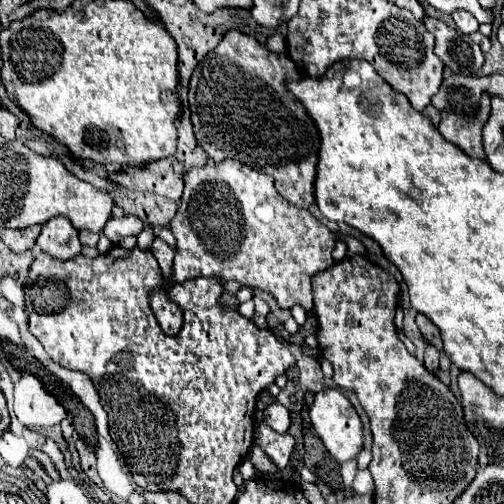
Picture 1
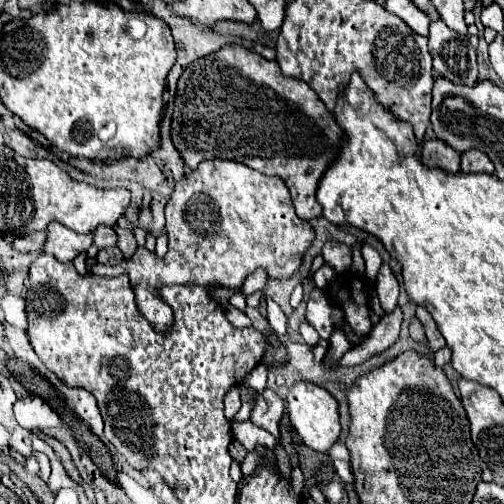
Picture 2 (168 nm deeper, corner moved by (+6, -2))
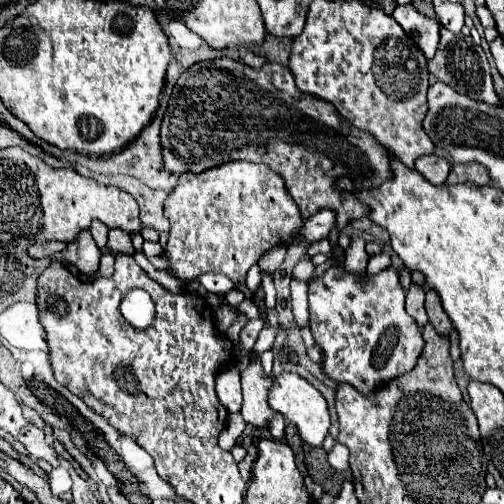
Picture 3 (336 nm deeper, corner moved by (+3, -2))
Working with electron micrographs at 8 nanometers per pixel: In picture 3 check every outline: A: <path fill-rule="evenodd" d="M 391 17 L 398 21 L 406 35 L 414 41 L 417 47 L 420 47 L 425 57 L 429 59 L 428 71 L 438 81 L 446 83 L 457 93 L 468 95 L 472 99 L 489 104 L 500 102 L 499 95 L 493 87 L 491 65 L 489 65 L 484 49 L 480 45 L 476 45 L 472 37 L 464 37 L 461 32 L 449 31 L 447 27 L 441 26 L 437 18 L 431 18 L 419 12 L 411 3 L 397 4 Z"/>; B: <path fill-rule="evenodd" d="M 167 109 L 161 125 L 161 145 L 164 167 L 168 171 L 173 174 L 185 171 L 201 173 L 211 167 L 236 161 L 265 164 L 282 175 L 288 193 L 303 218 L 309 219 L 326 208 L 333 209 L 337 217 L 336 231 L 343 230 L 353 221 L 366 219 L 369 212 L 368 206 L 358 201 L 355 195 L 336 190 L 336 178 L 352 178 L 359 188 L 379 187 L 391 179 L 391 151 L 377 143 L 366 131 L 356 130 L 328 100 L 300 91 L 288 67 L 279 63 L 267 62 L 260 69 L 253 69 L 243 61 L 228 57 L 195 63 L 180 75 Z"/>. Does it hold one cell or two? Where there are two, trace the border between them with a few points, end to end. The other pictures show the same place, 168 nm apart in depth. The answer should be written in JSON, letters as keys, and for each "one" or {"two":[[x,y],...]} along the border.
{"A":{"two":[[441,26],[438,32],[439,39],[435,52],[429,60]]},"B":"one"}

